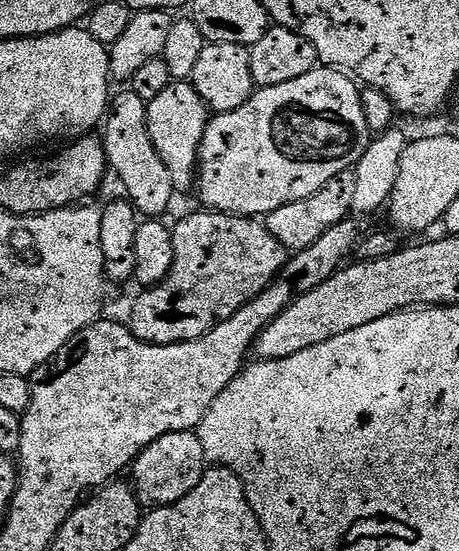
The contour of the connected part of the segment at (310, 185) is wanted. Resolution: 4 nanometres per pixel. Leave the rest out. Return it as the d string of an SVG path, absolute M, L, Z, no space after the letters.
M316 68L305 72L305 76L297 76L297 80L289 80L289 84L264 86L256 89L251 99L245 104L241 104L241 108L237 108L233 112L216 114L208 121L205 136L201 140L201 148L199 149L199 164L197 167L199 198L207 205L204 207L208 211L220 214L238 214L240 216L266 216L272 214L277 208L285 208L285 204L293 204L297 200L305 200L309 196L313 196L313 192L325 188L325 184L329 184L329 180L333 180L333 176L354 168L361 160L361 156L370 144L372 137L373 133L369 128L369 124L366 123L365 109L362 107L360 87L357 85L356 79L338 68Z

